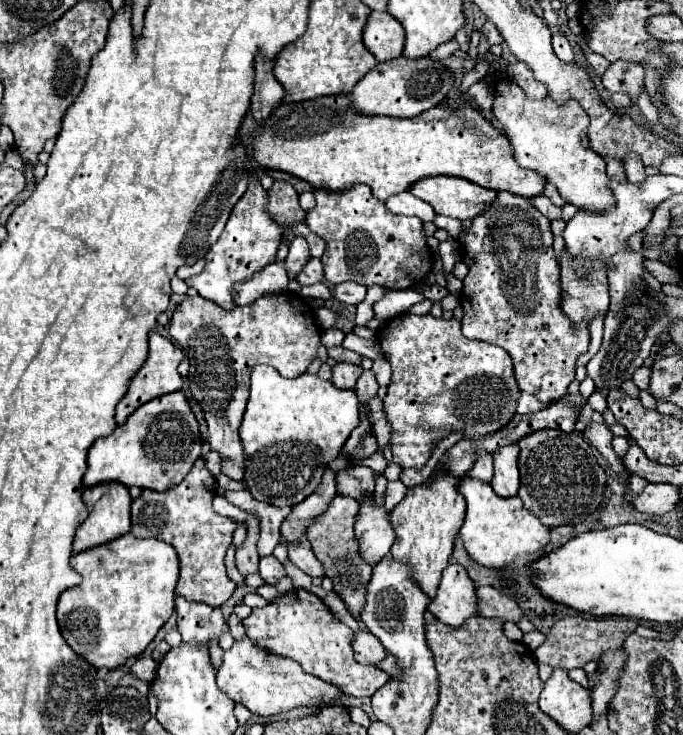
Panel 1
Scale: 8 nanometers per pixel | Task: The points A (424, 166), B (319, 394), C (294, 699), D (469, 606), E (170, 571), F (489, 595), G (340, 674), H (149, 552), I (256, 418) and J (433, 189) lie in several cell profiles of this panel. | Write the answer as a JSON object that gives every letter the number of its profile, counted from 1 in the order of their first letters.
{"A":1,"B":2,"C":3,"D":4,"E":5,"F":6,"G":7,"H":5,"I":2,"J":8}

